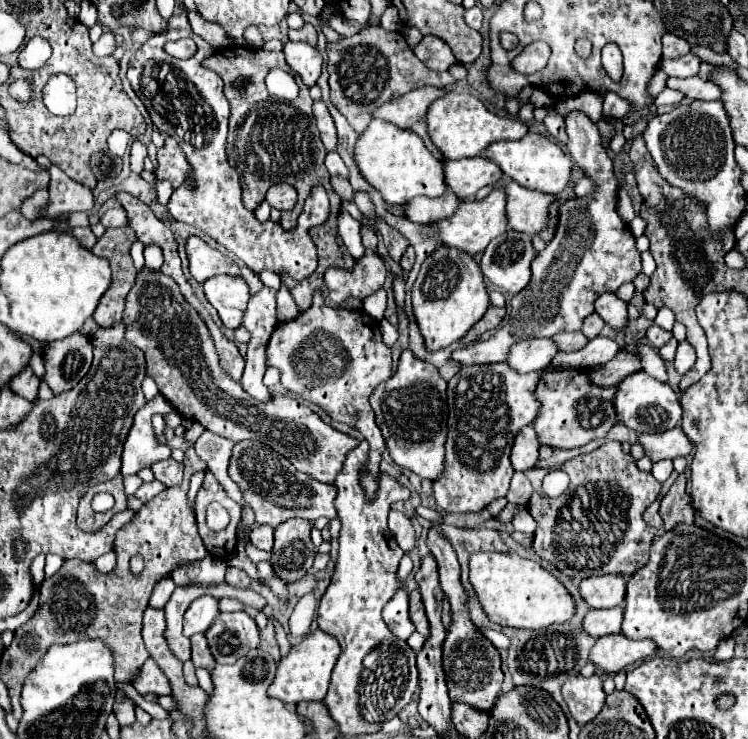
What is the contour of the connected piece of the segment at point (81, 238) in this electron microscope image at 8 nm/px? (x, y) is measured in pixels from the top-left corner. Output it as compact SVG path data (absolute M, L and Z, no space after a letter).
M74 227L74 229L70 229L70 233L78 239L78 243L82 245L82 247L86 247L86 249L90 249L94 243L96 243L96 237L94 237L94 233L92 233L92 229L90 227Z

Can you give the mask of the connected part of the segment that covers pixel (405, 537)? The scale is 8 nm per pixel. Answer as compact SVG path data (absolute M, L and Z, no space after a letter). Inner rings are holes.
M390 511L390 517L388 517L388 525L390 525L390 533L392 537L396 539L398 547L408 553L410 549L416 547L416 533L414 533L414 527L410 523L410 519L398 511Z

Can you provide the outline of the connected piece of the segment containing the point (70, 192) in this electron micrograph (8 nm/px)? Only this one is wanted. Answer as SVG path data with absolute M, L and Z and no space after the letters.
M56 165L50 167L50 205L46 207L46 215L56 217L60 213L72 213L72 211L92 211L94 207L94 195L88 187L82 183L70 179L64 171L60 171Z

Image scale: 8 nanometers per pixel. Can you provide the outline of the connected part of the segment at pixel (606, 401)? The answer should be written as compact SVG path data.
M546 369L536 387L540 409L534 419L534 429L540 445L548 445L552 449L574 449L586 445L592 439L606 437L606 433L616 425L612 397L614 387L592 385L588 381L588 373L582 369Z

